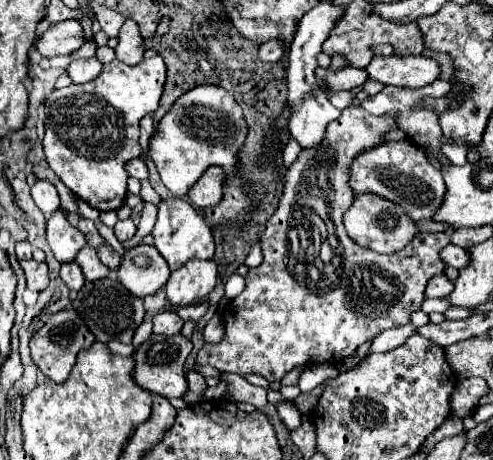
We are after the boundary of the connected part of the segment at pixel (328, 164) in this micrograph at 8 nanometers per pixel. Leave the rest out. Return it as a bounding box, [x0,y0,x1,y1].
[196,105,450,381]

